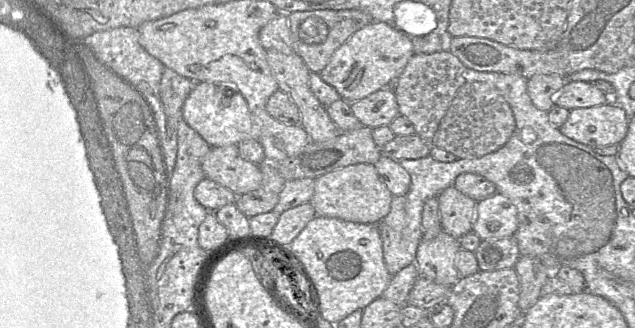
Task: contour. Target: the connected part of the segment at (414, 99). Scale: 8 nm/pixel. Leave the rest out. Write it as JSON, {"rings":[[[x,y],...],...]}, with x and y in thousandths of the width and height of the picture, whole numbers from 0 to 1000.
{"rings":[[[709,155],[687,159],[680,165],[652,165],[643,186],[638,210],[620,256],[628,351],[639,357],[652,384],[657,412],[671,433],[679,436],[693,369],[702,348],[721,271],[734,253],[729,226],[734,204]]]}

